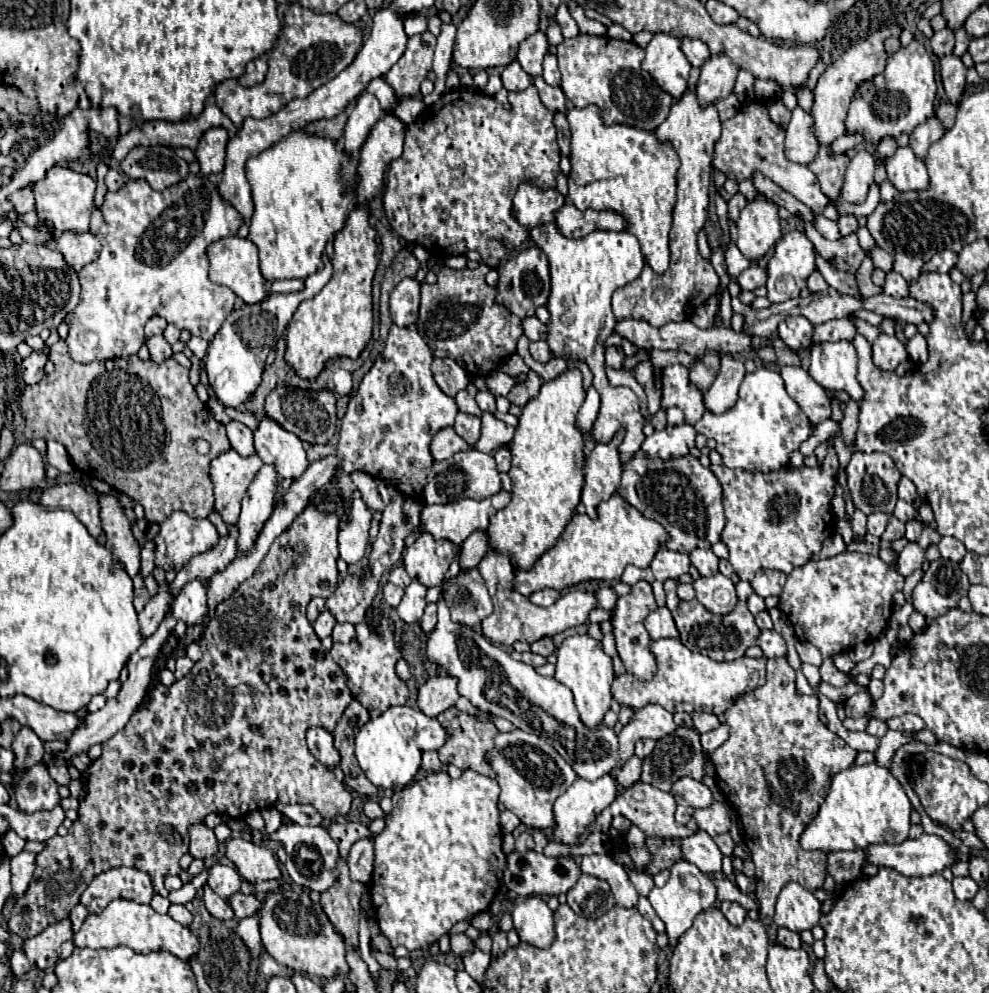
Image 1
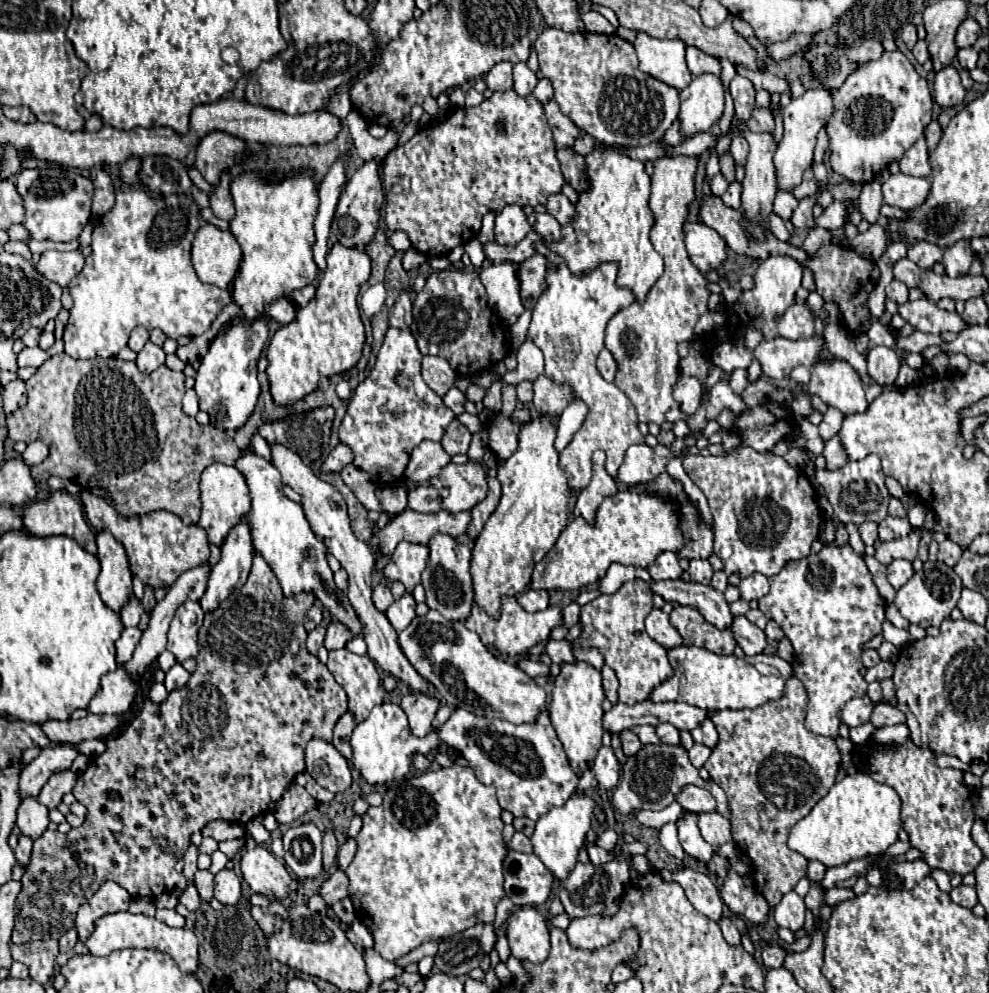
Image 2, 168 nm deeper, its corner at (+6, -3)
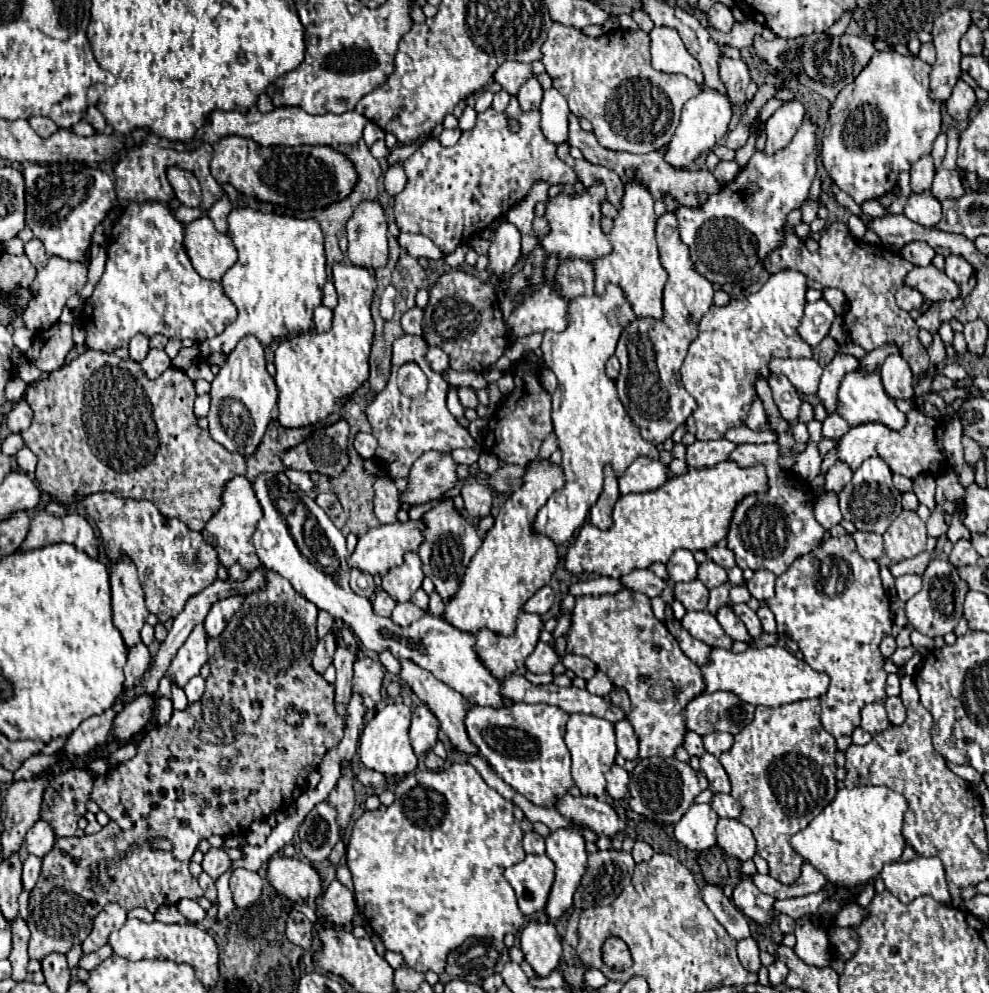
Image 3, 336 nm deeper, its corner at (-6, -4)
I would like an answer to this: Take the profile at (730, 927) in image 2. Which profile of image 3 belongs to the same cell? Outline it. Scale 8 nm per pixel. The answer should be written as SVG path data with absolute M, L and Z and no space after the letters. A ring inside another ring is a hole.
M748 936L748 940L738 942L738 958L746 970L758 972L758 968L760 968L760 956L758 954L760 954L760 950L758 950L758 944L752 936Z

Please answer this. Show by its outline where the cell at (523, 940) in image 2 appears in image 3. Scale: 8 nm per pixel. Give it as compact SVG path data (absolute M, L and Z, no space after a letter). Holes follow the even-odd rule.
M530 920L520 934L520 944L526 962L536 974L548 976L552 970L556 970L562 958L562 944L552 922Z

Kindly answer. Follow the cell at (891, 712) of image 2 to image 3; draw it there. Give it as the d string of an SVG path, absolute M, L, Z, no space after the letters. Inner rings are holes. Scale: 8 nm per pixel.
M898 696L896 698L886 698L884 706L886 706L886 712L888 712L888 720L894 726L900 726L906 720L906 708L904 708L904 704Z

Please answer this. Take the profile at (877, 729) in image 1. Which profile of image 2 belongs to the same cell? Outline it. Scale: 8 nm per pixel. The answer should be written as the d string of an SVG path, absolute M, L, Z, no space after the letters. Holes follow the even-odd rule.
M864 723L864 725L858 725L858 727L852 727L850 729L850 741L854 745L862 745L866 743L874 733L874 725L872 723Z

